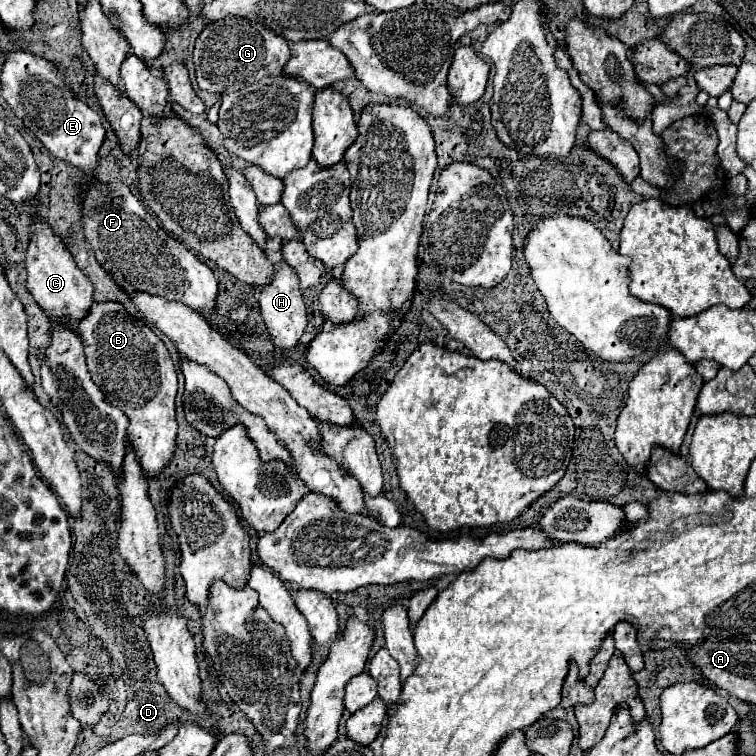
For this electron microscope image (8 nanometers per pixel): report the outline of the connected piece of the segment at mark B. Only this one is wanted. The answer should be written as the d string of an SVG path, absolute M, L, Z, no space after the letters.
M94 301L88 315L78 323L92 381L104 391L106 401L116 405L130 419L128 441L148 481L156 479L176 453L176 391L178 371L164 345L150 325L132 317L120 301Z

